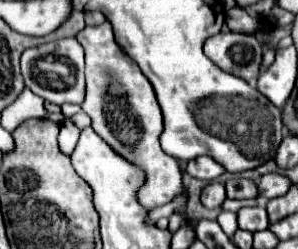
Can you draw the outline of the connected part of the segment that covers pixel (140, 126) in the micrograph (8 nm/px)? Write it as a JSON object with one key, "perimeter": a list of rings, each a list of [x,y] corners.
{"perimeter":[[[111,22],[99,26],[85,26],[77,34],[79,44],[85,50],[85,78],[87,94],[81,110],[91,118],[91,128],[113,148],[123,154],[127,162],[133,162],[145,172],[145,182],[137,190],[137,200],[145,210],[169,204],[173,198],[185,192],[183,170],[177,158],[165,154],[159,146],[159,134],[163,132],[163,116],[157,104],[151,82],[143,76],[137,62],[133,62],[115,42]]]}

